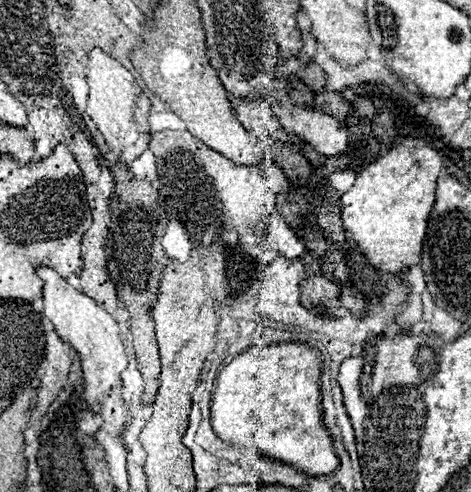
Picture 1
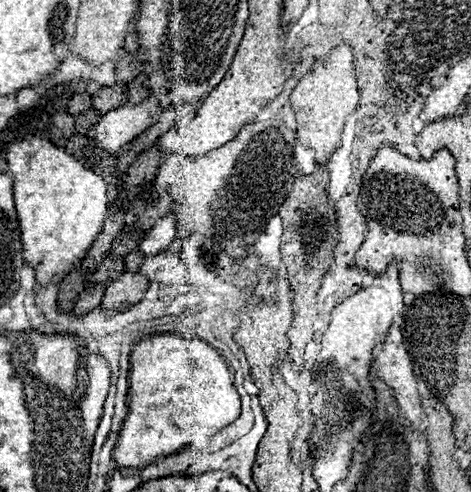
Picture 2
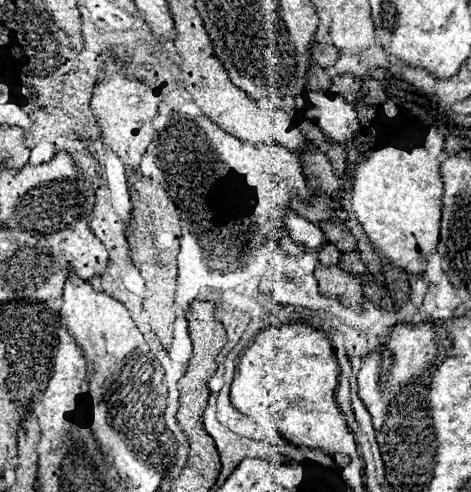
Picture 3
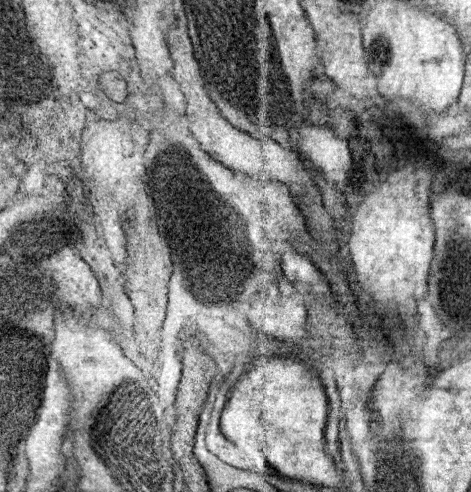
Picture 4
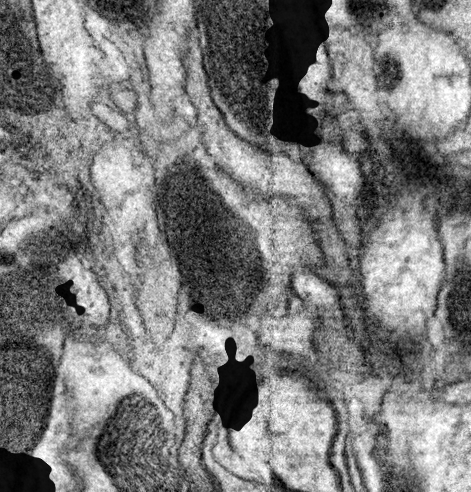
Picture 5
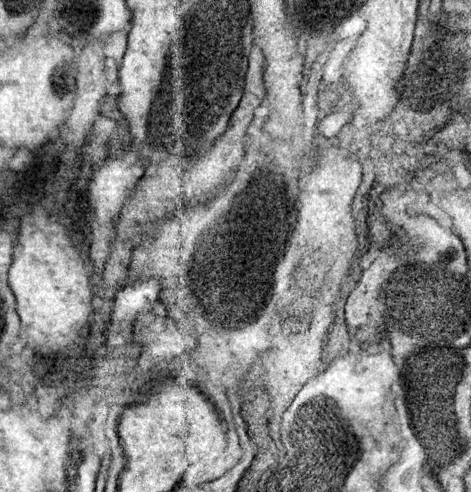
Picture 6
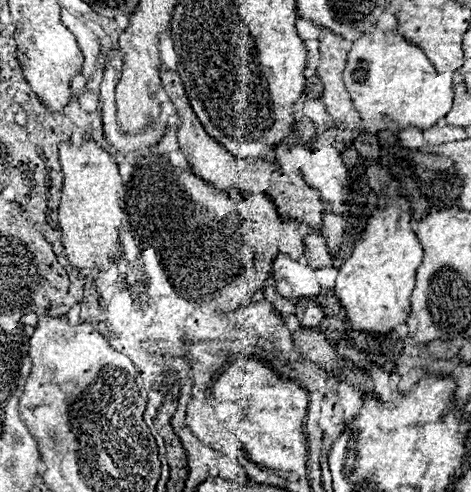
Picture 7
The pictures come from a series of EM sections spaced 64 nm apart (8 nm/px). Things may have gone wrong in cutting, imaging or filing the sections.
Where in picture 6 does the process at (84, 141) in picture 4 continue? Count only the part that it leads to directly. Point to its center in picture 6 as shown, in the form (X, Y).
(321, 209)

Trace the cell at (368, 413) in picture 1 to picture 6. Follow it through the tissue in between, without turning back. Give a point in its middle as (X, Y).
(32, 480)

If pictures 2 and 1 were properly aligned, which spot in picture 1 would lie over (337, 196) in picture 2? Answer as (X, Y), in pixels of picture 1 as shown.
(109, 209)

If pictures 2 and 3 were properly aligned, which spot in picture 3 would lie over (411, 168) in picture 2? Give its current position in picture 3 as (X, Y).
(42, 167)

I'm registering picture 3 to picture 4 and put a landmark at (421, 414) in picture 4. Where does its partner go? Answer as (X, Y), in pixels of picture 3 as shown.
(433, 383)

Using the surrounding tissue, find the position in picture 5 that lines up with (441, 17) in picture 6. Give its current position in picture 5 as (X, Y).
(8, 19)

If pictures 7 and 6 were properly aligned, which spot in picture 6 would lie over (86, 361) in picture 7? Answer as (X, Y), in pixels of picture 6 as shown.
(340, 397)

